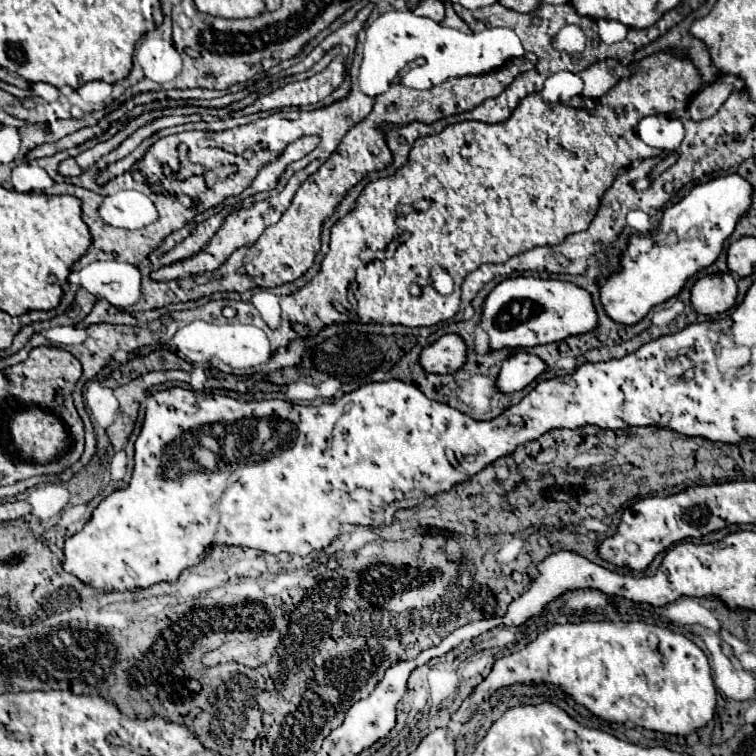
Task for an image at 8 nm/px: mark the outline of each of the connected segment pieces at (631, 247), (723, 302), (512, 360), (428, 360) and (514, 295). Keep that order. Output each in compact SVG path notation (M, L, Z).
M738 174L698 184L678 204L666 208L656 234L632 236L620 258L622 270L598 284L606 314L616 322L636 324L656 304L674 298L698 268L706 268L718 258L726 238L750 210L752 192L752 184Z
M730 272L700 278L692 288L692 306L698 314L720 314L734 306L738 296L736 280Z
M520 350L514 356L504 360L496 386L500 392L506 392L506 394L522 390L524 386L534 382L546 368L548 366L544 364L542 358L538 358L526 350Z
M444 334L420 354L420 364L432 374L454 374L466 364L466 344L458 334Z
M518 276L518 278L508 278L502 280L486 298L484 310L482 310L482 320L480 326L488 332L490 336L490 348L500 350L500 348L530 348L538 344L550 344L550 342L560 342L566 340L568 336L578 336L586 332L594 332L598 328L598 314L594 308L592 294L586 292L584 288L572 284L572 282L562 282L554 278L532 278L532 276Z

